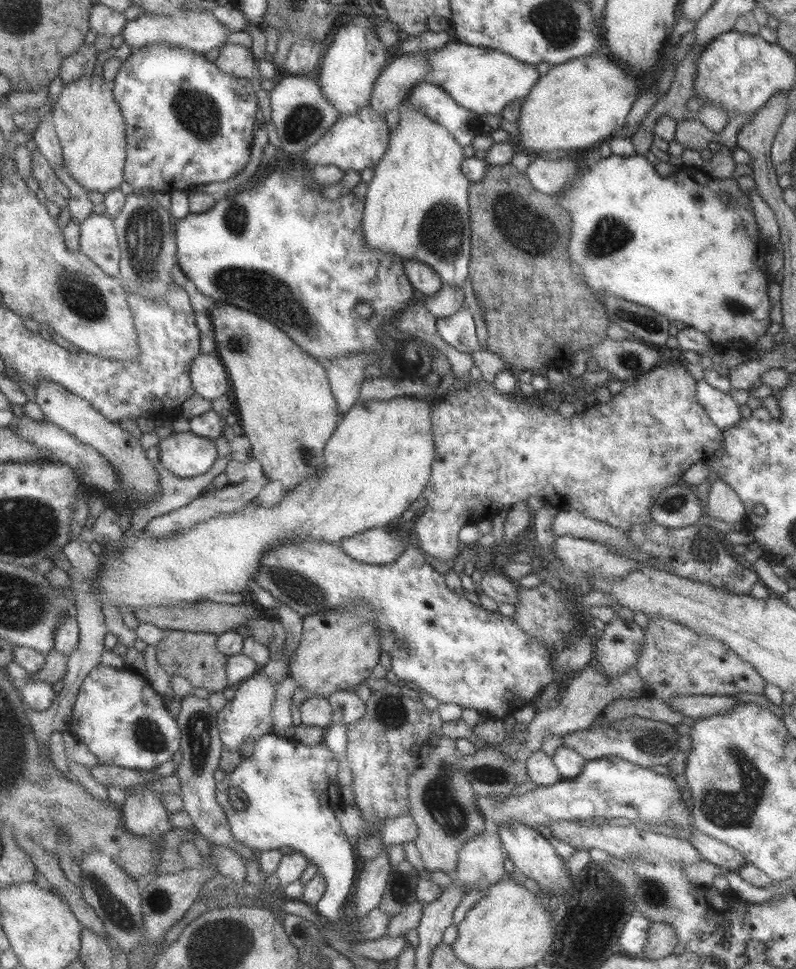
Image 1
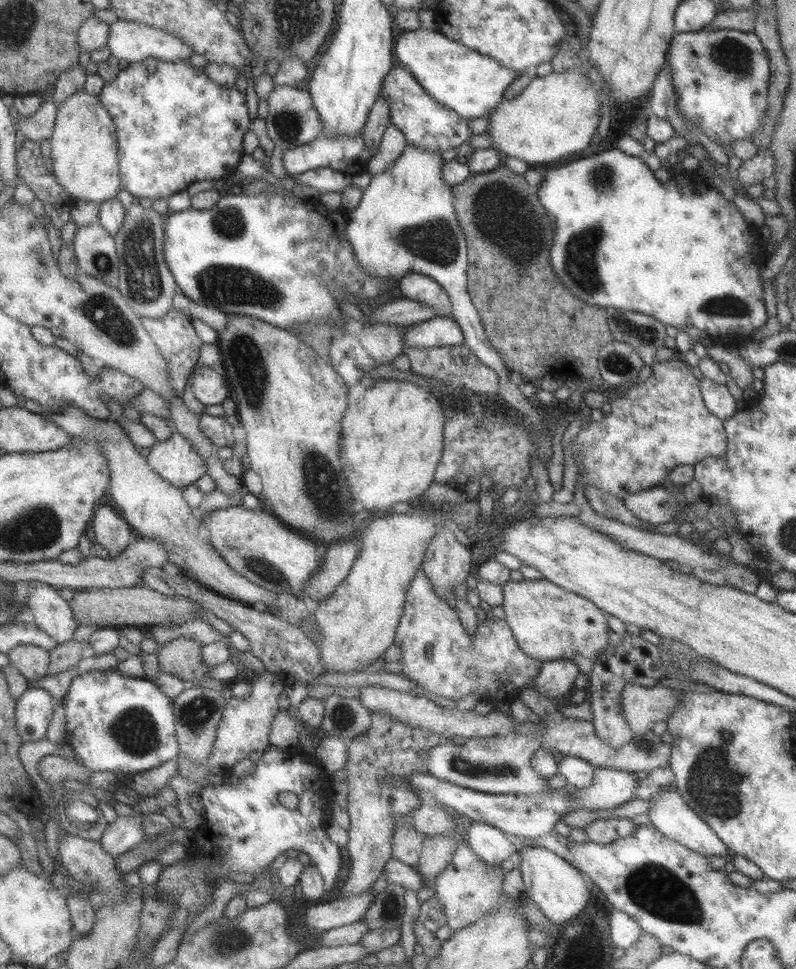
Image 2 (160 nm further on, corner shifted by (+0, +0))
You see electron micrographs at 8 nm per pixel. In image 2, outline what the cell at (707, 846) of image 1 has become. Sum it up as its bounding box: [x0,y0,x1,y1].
[646,788,730,857]

